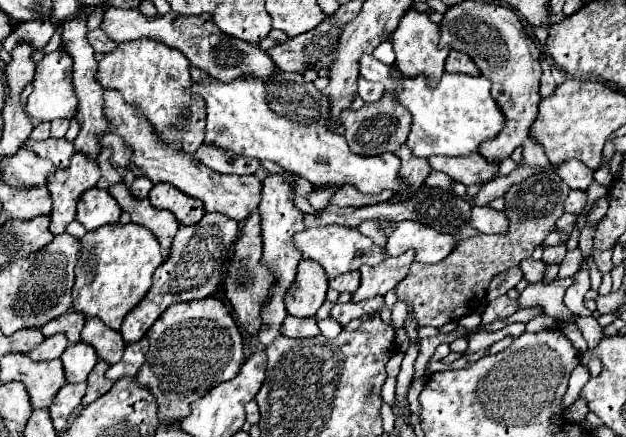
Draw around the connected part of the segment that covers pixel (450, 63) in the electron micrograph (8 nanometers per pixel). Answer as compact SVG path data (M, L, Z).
M450 51L448 59L446 59L446 71L450 73L468 73L468 75L480 75L478 67L474 65L474 61L462 53L462 51Z

